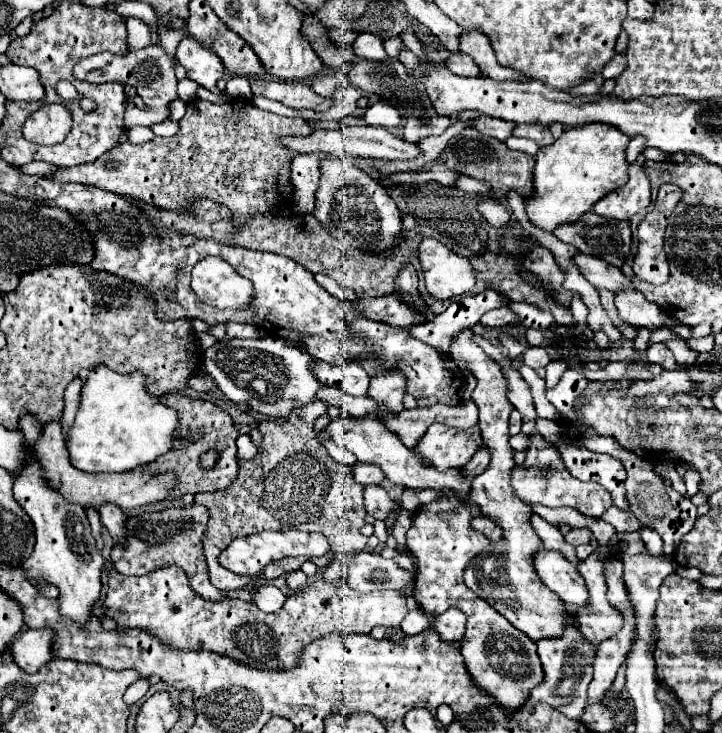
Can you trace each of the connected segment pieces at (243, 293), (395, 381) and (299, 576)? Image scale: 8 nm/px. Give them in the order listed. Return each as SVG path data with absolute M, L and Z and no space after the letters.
M206 257L192 269L192 291L216 309L248 309L250 281L236 275L220 257Z
M386 371L382 375L372 377L368 387L368 397L378 403L380 413L398 415L404 409L402 405L404 387L406 387L406 379L402 373Z
M298 569L298 571L292 571L292 573L286 575L286 585L288 585L290 589L294 589L294 591L300 591L300 589L304 589L306 579L308 579L308 577Z

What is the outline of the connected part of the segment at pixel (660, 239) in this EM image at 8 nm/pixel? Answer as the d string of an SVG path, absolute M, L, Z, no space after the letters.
M662 185L654 203L654 209L638 225L638 255L634 259L634 273L652 283L662 285L668 279L668 261L664 253L664 229L672 209L680 201L676 185Z

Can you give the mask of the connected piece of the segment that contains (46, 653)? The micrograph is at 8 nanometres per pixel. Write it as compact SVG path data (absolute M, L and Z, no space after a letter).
M26 629L18 639L12 641L12 661L26 669L26 673L36 673L44 663L52 659L52 629Z

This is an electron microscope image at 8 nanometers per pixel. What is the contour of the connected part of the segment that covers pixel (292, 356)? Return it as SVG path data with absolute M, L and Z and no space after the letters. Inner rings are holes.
M280 337L264 339L226 339L204 351L204 365L216 387L234 403L246 401L252 411L264 417L284 419L292 409L316 401L316 391L322 387L310 373L312 357L304 345L284 341Z

